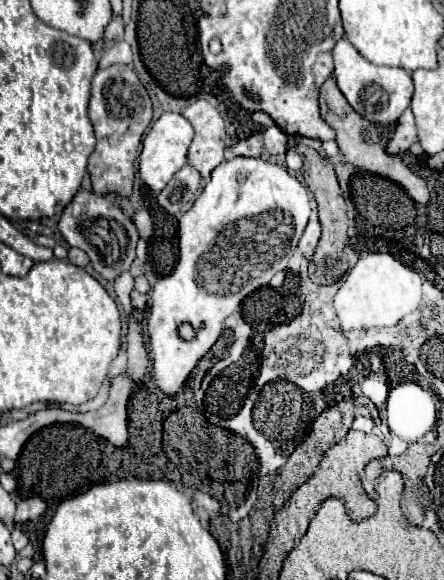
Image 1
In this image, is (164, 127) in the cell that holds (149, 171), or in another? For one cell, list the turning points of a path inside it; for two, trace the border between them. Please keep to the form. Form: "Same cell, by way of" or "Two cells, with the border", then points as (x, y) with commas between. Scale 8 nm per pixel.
Same cell, by way of (161, 148)

